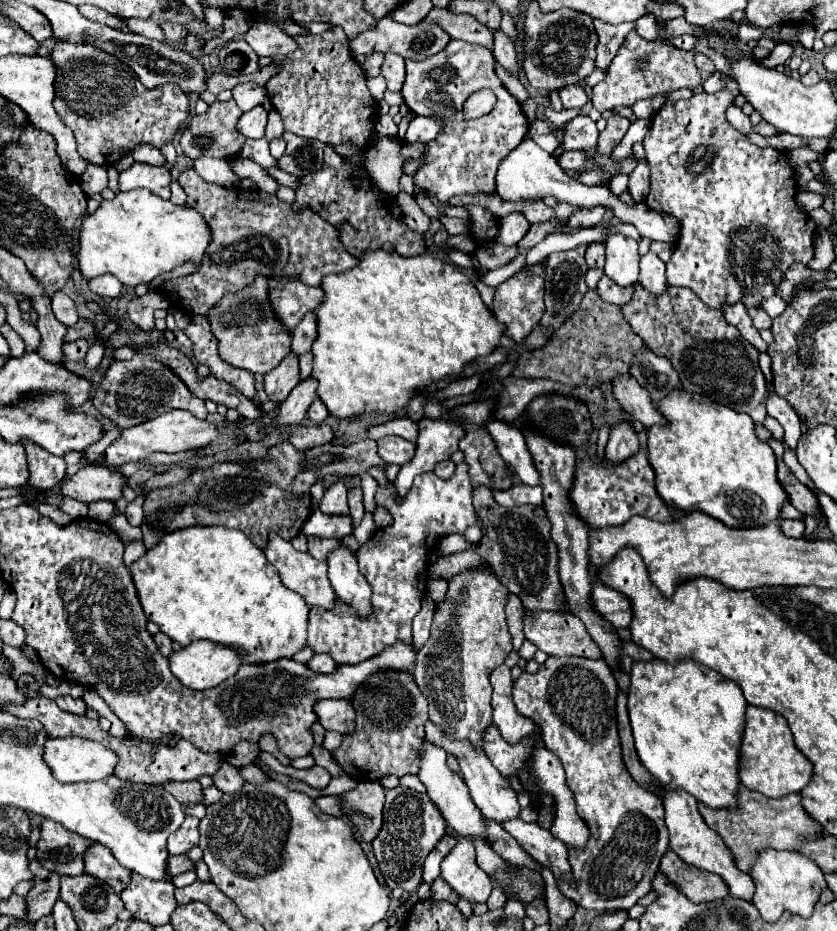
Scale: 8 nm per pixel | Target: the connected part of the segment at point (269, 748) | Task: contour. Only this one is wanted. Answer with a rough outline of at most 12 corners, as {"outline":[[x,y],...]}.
{"outline":[[271,733],[258,741],[261,751],[272,754],[281,764],[290,765],[290,759],[278,749]]}

